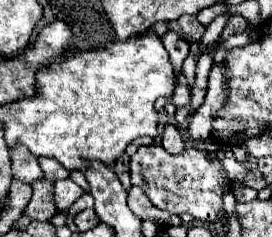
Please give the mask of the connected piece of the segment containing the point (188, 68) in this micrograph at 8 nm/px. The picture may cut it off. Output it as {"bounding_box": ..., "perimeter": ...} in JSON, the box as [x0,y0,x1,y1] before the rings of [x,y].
{"bounding_box":[183,57,197,87],"perimeter":[[[187,57],[185,59],[185,63],[183,63],[183,73],[185,73],[185,77],[187,77],[187,81],[189,81],[189,85],[193,87],[193,83],[195,83],[195,69],[197,69],[197,57]]]}

